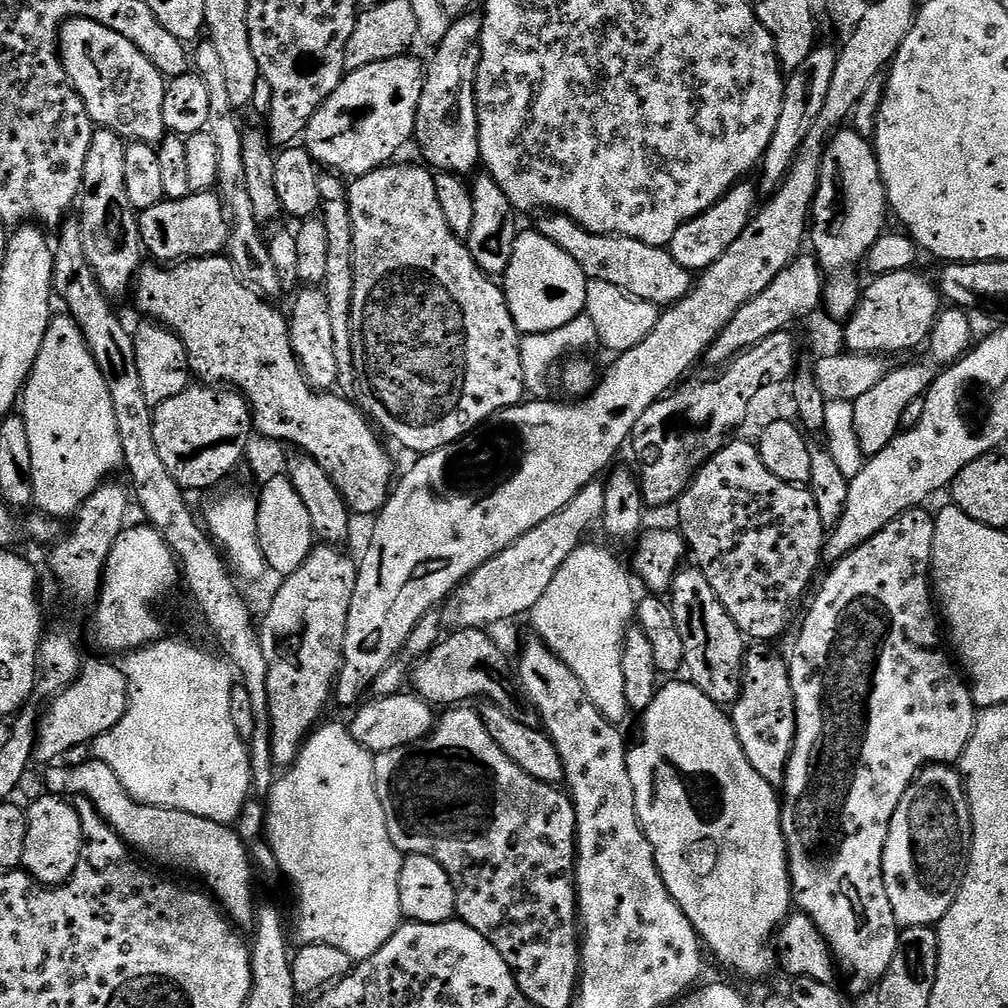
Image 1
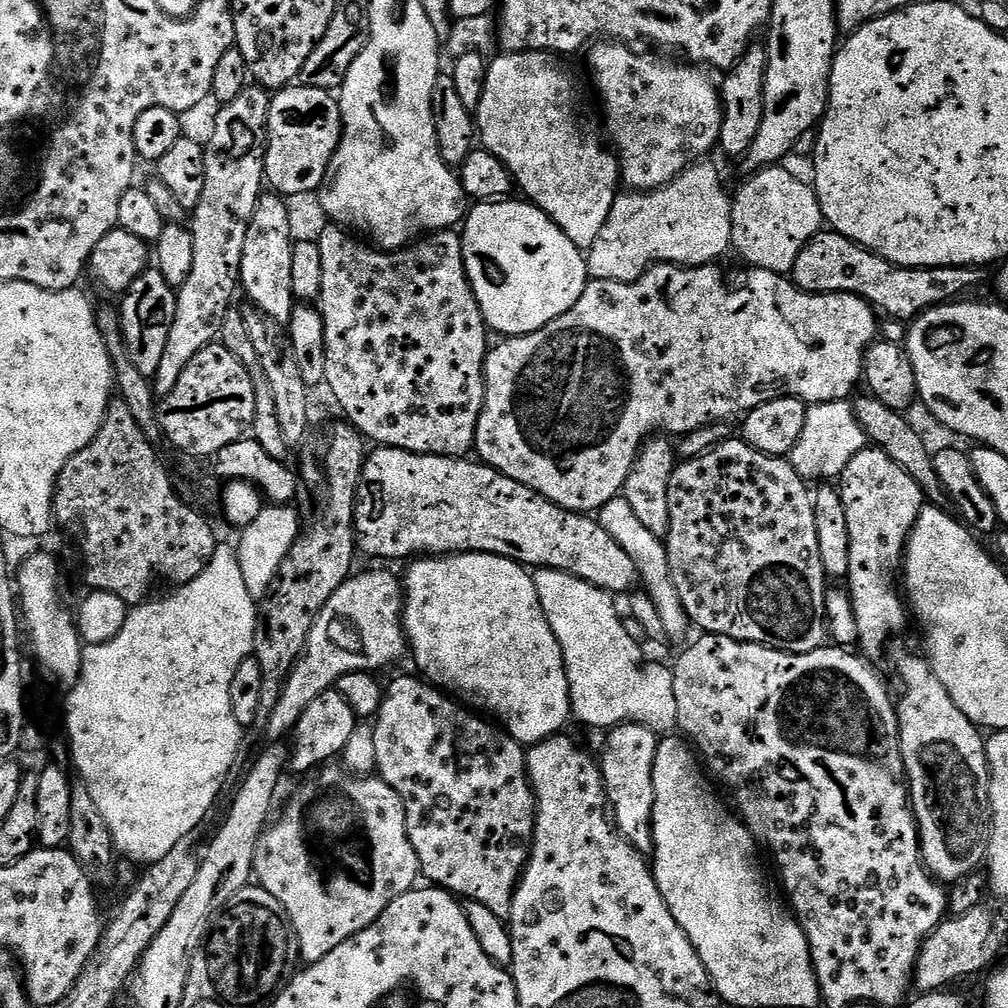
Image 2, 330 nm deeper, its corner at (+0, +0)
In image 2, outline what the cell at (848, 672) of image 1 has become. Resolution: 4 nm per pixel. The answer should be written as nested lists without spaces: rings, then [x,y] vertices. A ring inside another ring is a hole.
[[[875,446],[863,448],[850,458],[846,470],[838,477],[838,491],[846,512],[846,530],[850,530],[850,570],[846,577],[846,591],[852,598],[858,626],[856,644],[865,657],[872,658],[870,656],[882,651],[884,643],[895,632],[902,631],[904,623],[910,620],[897,588],[898,573],[902,568],[904,550],[908,547],[908,536],[926,501],[918,482],[914,482],[894,458]]]

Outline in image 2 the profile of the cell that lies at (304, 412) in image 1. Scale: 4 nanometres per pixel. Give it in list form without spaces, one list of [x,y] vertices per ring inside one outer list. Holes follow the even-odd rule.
[[[373,447],[364,457],[360,481],[356,487],[356,505],[354,506],[352,526],[356,532],[357,549],[363,555],[365,552],[366,555],[377,556],[380,560],[404,560],[403,562],[426,556],[455,556],[458,552],[485,552],[486,554],[517,560],[520,564],[532,570],[553,568],[566,574],[574,574],[574,578],[582,578],[586,582],[613,594],[621,594],[620,592],[628,594],[637,587],[636,567],[630,558],[630,554],[626,554],[626,550],[622,550],[622,546],[618,546],[618,542],[614,542],[614,538],[610,538],[610,534],[606,534],[606,530],[602,530],[599,519],[583,512],[567,512],[565,508],[560,508],[554,502],[550,502],[542,494],[530,490],[530,486],[522,486],[522,482],[514,482],[514,478],[506,478],[506,474],[494,470],[488,464],[483,462],[471,464],[470,461],[471,459],[468,458],[454,456],[427,456],[421,452],[407,452],[401,448]]]

